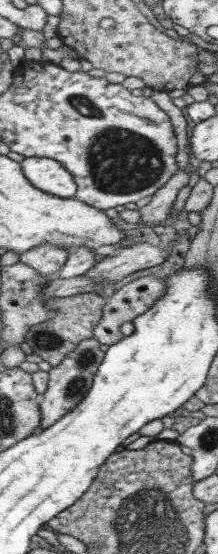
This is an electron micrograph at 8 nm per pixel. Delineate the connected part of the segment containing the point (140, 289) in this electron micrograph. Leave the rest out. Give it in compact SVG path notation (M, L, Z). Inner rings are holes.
M143 275L120 287L120 290L106 298L102 318L92 330L93 336L102 344L116 344L124 337L120 330L122 324L134 320L136 316L152 308L156 300L164 296L164 290L164 277L156 275Z

